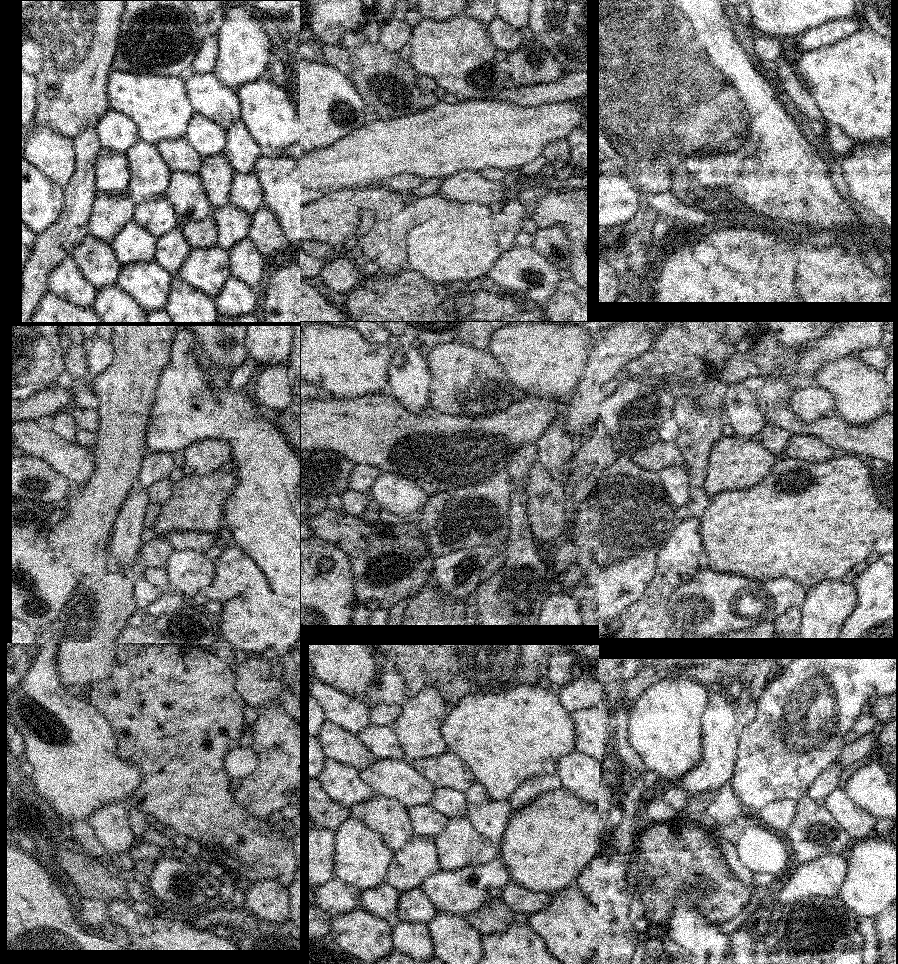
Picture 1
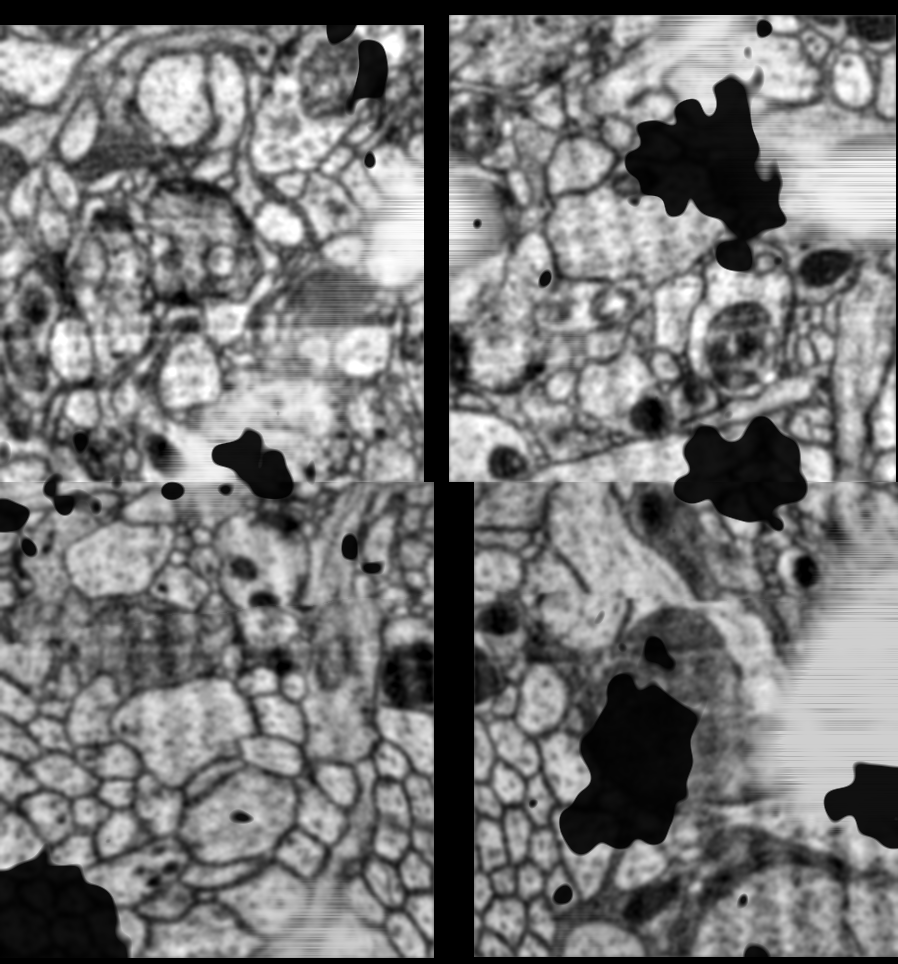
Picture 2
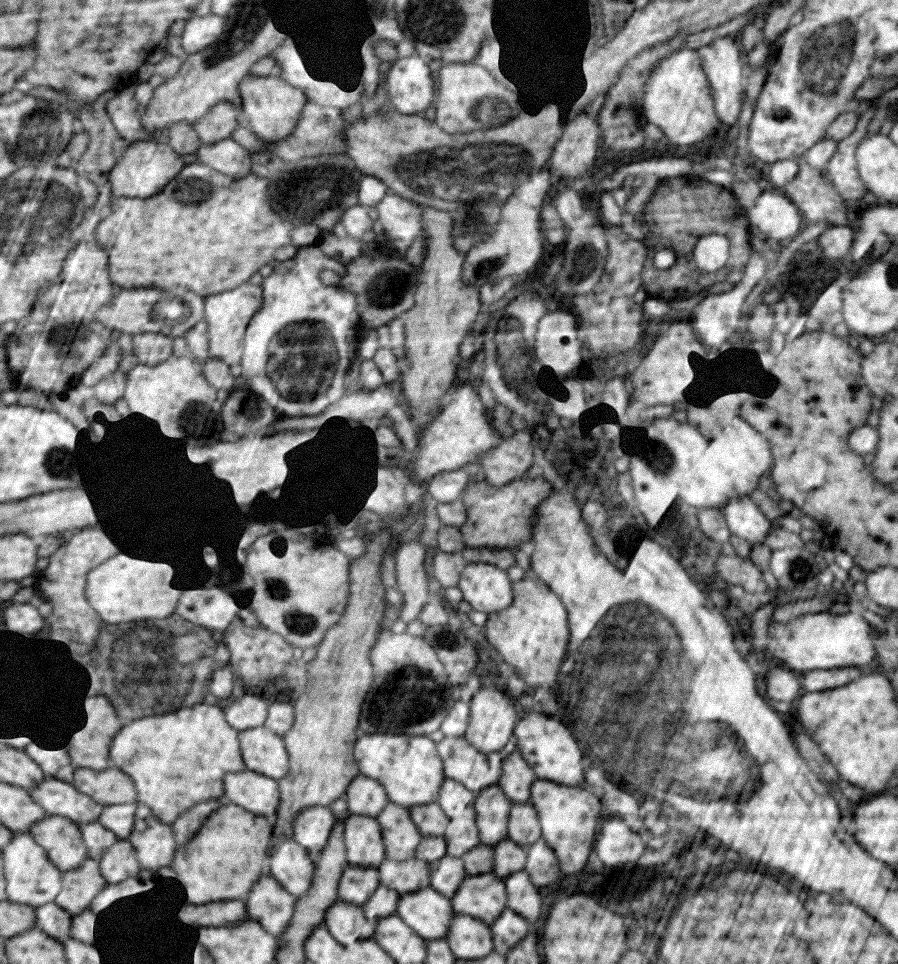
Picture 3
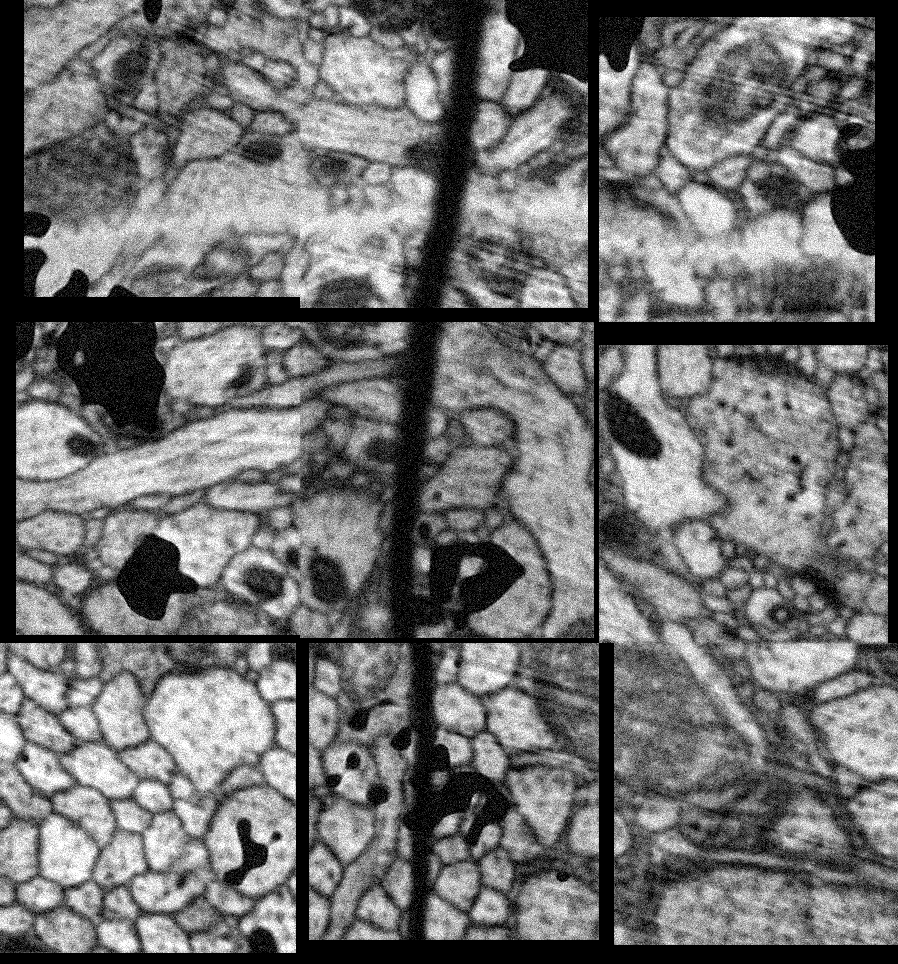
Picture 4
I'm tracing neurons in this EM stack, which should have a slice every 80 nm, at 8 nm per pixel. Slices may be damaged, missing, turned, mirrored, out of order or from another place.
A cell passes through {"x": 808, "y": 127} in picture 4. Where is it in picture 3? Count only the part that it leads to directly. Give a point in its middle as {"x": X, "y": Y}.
{"x": 886, "y": 170}

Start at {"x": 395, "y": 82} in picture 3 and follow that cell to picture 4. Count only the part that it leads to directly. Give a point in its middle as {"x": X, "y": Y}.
{"x": 422, "y": 99}

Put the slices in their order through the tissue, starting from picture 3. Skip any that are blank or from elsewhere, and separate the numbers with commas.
3, 2, 1, 4

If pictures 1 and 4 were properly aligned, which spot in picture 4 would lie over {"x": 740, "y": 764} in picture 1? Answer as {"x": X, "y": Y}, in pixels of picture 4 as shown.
{"x": 677, "y": 122}

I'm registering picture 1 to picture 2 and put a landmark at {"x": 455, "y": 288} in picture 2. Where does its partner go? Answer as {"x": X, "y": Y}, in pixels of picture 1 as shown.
{"x": 605, "y": 581}

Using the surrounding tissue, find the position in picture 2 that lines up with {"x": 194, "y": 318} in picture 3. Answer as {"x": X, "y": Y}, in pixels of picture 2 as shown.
{"x": 639, "y": 311}

